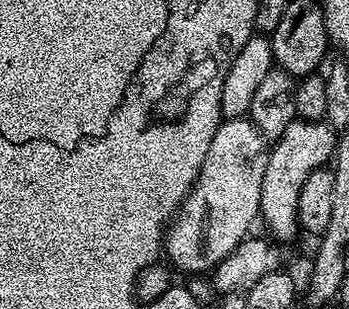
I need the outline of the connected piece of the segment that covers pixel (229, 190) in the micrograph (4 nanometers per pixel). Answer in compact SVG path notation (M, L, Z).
M248 118L241 120L227 120L223 119L222 123L218 125L216 134L212 138L212 146L208 146L208 154L204 158L204 162L198 171L198 179L190 192L182 200L182 205L179 206L177 212L174 213L168 227L164 232L164 256L165 259L170 259L176 267L182 272L194 272L190 274L206 274L215 269L222 259L228 258L233 251L240 246L242 240L251 235L250 227L254 224L254 219L259 219L260 213L258 207L260 206L260 182L264 182L264 166L268 162L270 153L268 151L268 141L266 137L260 134L260 130Z

